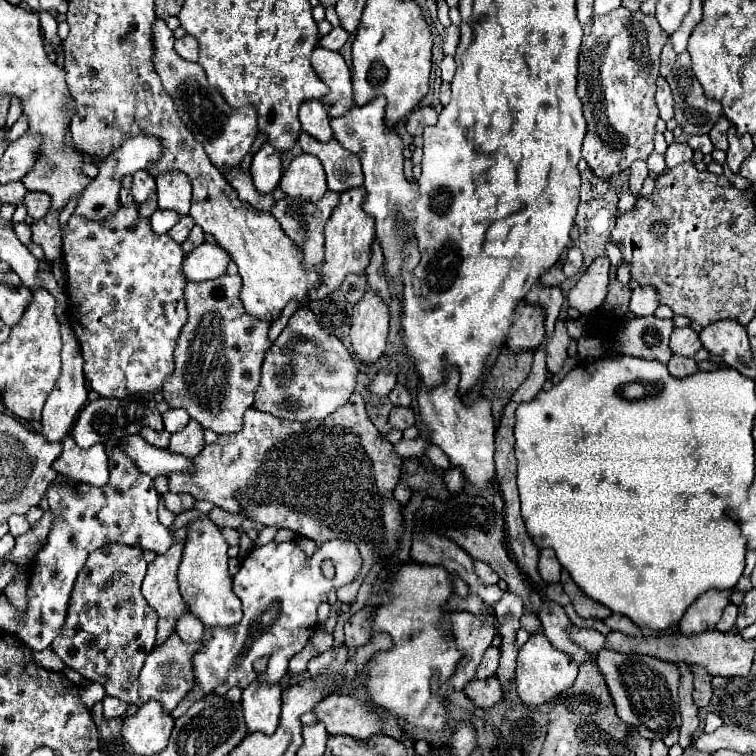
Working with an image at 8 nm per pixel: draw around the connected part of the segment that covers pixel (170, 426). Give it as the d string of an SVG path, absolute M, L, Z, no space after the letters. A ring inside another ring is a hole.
M178 408L178 410L168 410L162 414L164 418L164 428L172 434L172 432L180 432L184 430L184 426L190 422L190 416L184 408Z

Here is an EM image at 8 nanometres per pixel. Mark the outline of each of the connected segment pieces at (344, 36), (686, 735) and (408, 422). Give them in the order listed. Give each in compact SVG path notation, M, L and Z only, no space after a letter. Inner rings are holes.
M332 28L330 34L320 38L320 46L324 48L342 48L346 44L346 40L350 38L350 32L344 28Z
M678 664L680 670L680 712L682 712L682 728L680 728L680 746L688 748L694 730L698 728L698 706L692 700L692 670L688 664Z
M396 406L396 408L392 408L392 412L388 416L388 422L396 430L406 430L406 428L414 426L414 412L412 412L412 408Z

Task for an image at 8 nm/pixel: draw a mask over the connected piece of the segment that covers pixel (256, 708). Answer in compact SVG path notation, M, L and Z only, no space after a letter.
M252 684L242 690L242 710L248 724L248 732L274 734L282 708L282 688L280 684L264 686Z

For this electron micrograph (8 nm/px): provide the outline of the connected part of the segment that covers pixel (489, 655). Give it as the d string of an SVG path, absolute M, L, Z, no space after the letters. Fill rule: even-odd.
M490 646L490 648L484 652L484 658L482 658L480 666L478 666L476 678L478 678L478 680L484 680L484 678L488 678L488 676L494 676L494 674L496 674L496 668L498 668L498 660L500 660L500 650Z

